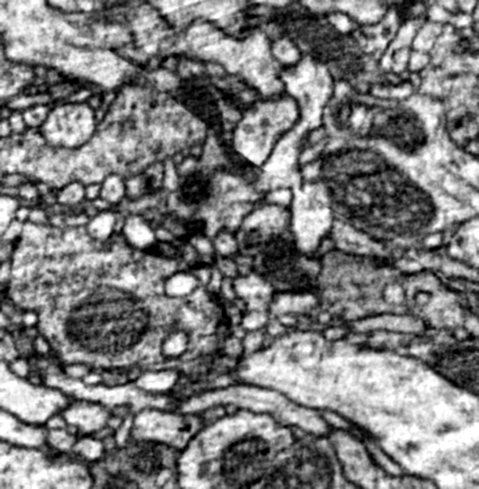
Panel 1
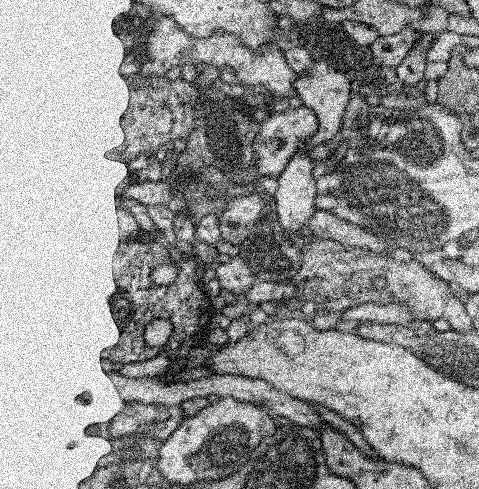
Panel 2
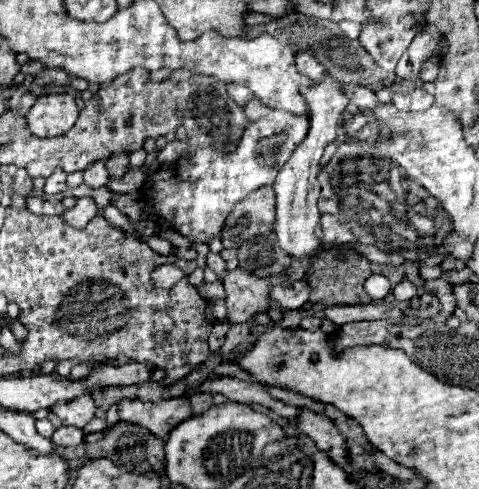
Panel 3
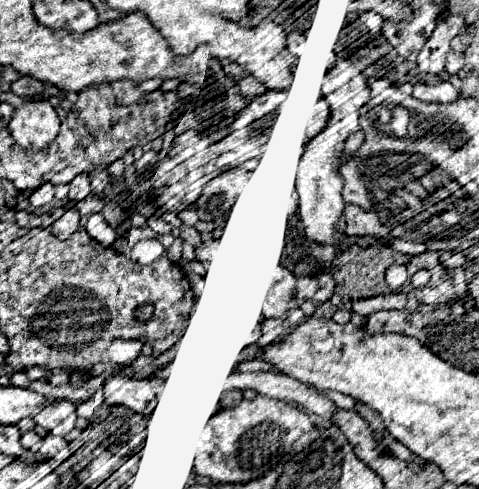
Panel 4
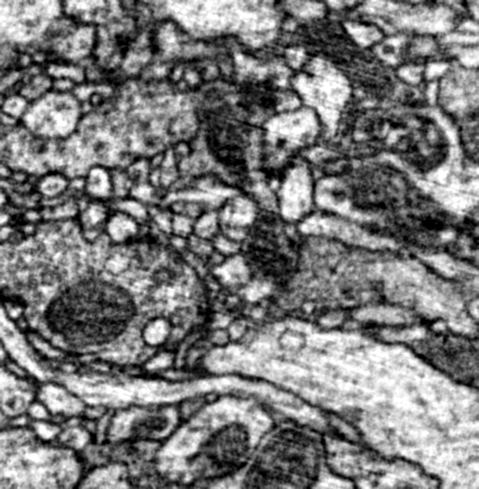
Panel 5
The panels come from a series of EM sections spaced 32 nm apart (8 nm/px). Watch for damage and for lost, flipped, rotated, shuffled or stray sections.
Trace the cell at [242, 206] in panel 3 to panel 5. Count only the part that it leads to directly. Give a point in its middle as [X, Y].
[237, 216]

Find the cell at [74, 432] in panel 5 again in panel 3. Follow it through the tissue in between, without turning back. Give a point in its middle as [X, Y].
[67, 436]

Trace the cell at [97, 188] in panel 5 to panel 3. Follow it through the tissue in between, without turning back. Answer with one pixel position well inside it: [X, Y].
[96, 175]

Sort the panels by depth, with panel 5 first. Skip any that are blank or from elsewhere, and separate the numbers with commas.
5, 2, 1, 4, 3

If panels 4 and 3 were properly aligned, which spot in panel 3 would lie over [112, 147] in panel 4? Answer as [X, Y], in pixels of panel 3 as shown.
[133, 138]

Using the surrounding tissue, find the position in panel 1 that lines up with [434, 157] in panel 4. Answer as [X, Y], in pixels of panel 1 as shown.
[383, 151]

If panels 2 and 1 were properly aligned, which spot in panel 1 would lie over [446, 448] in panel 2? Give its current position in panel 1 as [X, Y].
[462, 458]

